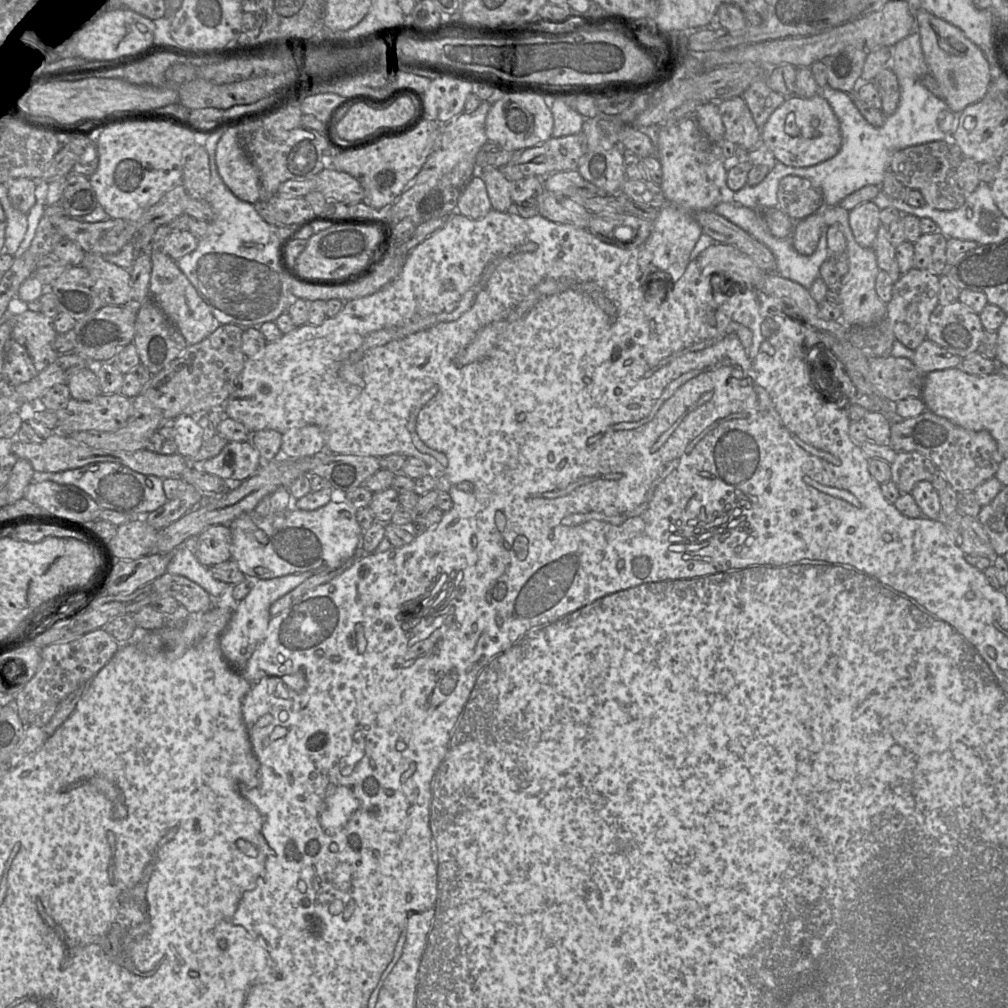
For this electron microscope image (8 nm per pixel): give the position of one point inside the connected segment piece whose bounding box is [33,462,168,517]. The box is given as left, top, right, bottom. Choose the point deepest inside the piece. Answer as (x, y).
(113, 486)

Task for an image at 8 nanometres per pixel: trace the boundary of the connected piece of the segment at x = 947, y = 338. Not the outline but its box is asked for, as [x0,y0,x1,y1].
[926,301,983,358]

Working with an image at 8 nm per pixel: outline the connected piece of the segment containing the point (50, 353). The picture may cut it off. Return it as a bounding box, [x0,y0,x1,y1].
[10,309,59,372]

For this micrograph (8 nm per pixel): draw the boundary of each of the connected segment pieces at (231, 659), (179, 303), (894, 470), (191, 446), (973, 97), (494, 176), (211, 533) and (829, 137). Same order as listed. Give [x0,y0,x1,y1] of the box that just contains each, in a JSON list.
[[220,571,317,673],[150,250,220,345],[891,451,937,493],[173,415,203,458],[915,9,995,114],[478,167,513,212],[195,525,232,567],[761,93,842,167]]

